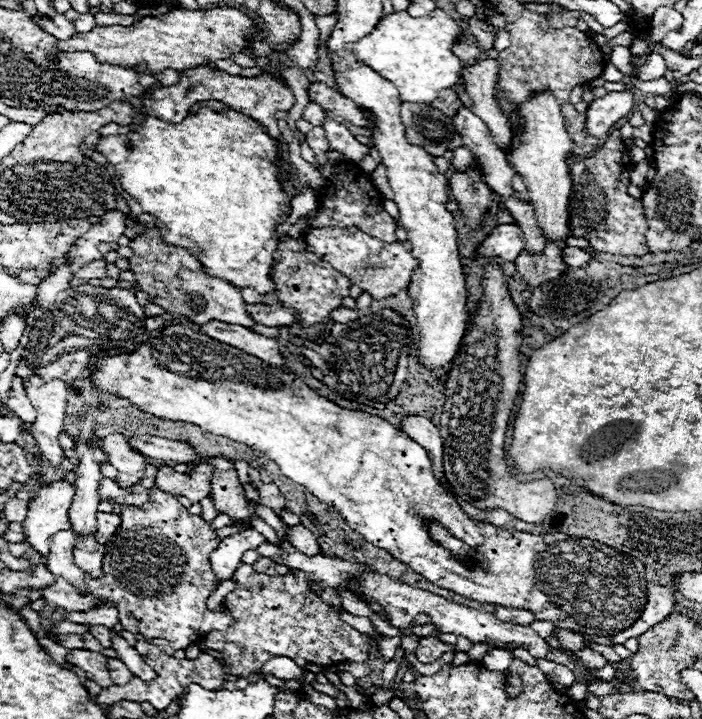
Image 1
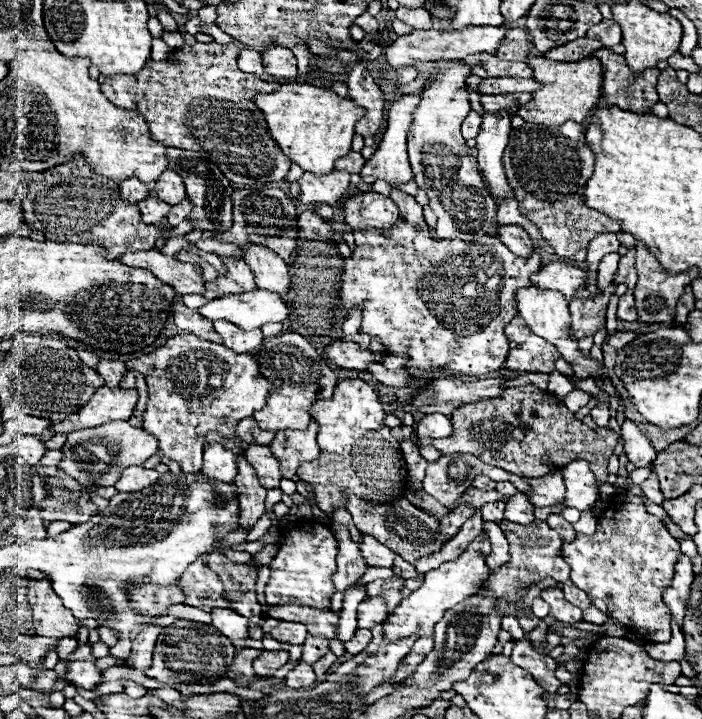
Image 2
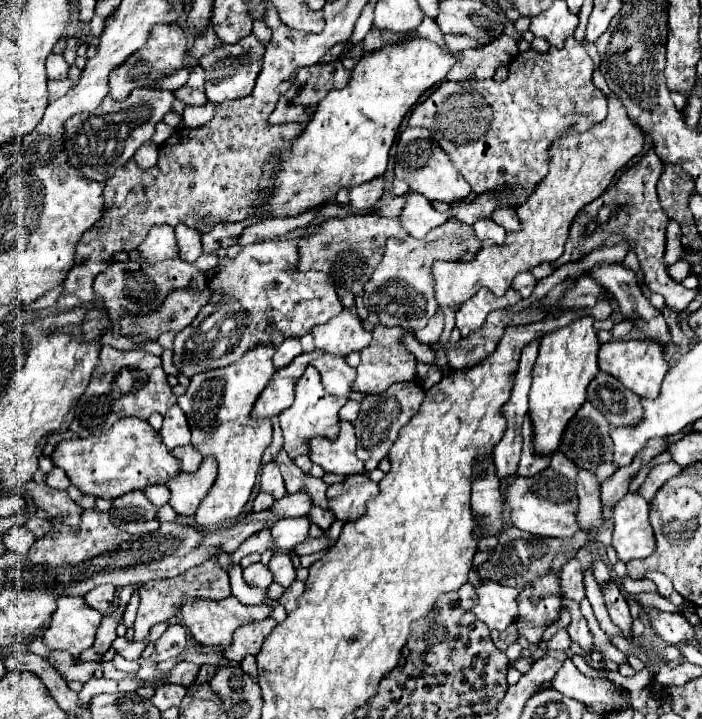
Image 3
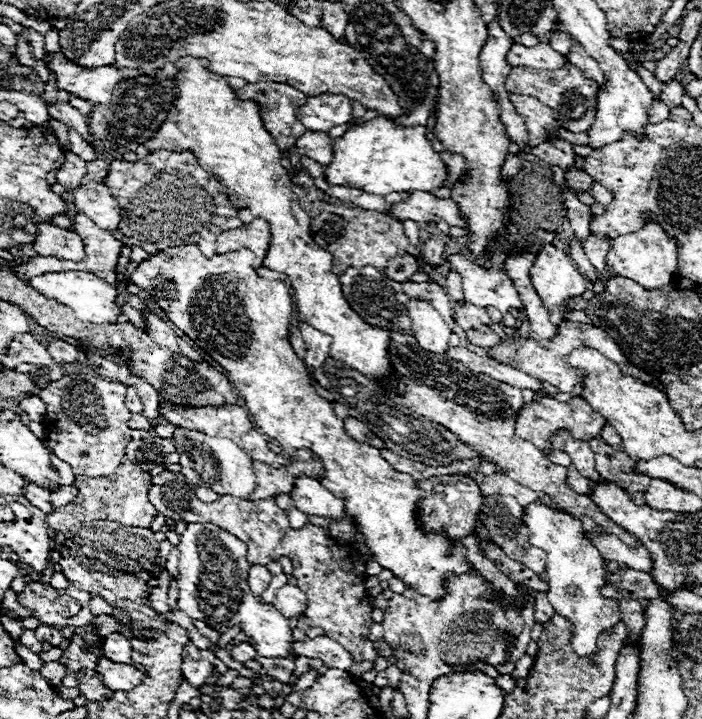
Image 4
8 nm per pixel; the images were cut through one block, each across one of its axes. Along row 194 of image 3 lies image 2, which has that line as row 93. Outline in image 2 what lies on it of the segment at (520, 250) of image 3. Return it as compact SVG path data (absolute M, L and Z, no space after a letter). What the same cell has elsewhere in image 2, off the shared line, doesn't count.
M544 56L530 58L526 62L534 70L534 80L540 80L542 88L532 92L532 100L524 104L516 116L524 118L530 124L546 124L546 126L560 126L566 120L574 120L578 124L586 122L586 116L594 110L600 100L600 86L602 86L602 66L596 58L584 58L580 62L552 62Z

